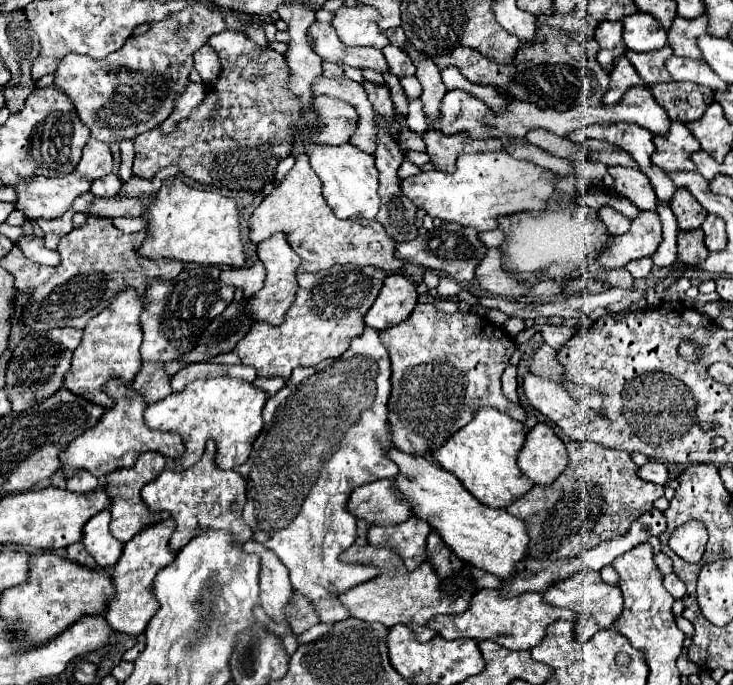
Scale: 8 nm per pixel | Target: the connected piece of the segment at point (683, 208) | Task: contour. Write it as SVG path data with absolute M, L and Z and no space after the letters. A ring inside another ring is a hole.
M677 189L671 199L671 209L675 213L679 229L697 229L705 221L705 209L695 201L695 197L687 189Z

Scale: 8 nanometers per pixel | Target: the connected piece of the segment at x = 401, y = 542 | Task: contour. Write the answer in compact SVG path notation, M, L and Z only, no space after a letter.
M413 515L407 521L391 525L391 527L373 525L367 533L367 543L369 545L385 543L391 549L397 549L405 567L413 571L425 561L425 541L429 533L431 533L429 523Z

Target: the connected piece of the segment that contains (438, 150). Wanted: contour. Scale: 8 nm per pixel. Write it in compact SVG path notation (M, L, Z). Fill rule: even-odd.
M431 129L423 135L427 145L427 153L431 157L431 165L437 171L451 173L455 169L455 161L461 153L489 153L503 147L501 139L473 139L467 133L443 135L437 129Z

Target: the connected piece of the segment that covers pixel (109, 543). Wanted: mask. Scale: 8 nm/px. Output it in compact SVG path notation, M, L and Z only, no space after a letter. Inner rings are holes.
M101 511L95 517L91 517L83 527L83 545L95 557L97 565L103 569L113 567L123 551L123 543L119 543L111 535L109 523L111 523L111 513Z

